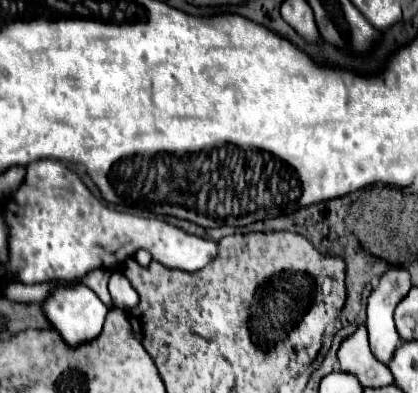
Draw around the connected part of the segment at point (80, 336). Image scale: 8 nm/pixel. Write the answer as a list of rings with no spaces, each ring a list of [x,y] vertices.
[[[73,285],[73,287],[57,287],[45,301],[43,301],[43,311],[49,319],[49,323],[59,329],[61,337],[69,345],[81,345],[85,341],[91,341],[97,337],[97,331],[103,327],[103,321],[109,313],[109,307],[99,301],[99,297],[85,285]]]

